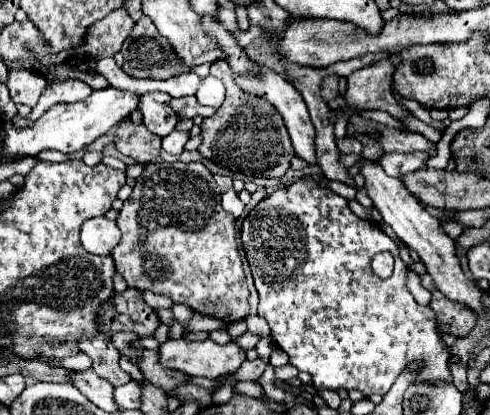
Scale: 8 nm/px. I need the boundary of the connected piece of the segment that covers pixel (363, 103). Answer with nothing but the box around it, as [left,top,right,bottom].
[346,58,410,118]

